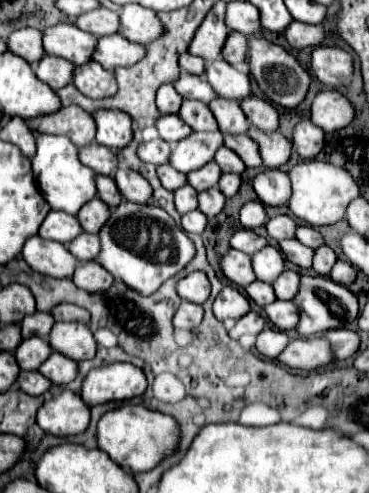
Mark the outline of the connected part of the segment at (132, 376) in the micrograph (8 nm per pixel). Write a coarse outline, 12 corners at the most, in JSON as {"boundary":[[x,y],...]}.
{"boundary":[[131,363],[91,369],[81,399],[93,407],[143,395],[147,379]]}

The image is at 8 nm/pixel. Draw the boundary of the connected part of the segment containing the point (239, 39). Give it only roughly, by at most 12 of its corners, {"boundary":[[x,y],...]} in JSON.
{"boundary":[[229,31],[221,55],[227,63],[243,63],[247,39]]}

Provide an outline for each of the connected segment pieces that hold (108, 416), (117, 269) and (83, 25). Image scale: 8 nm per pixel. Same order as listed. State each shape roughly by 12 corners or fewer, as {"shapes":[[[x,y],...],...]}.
{"shapes":[[[125,403],[97,423],[97,445],[129,473],[179,441],[173,417]],[[125,199],[97,263],[155,293],[195,255],[165,209]],[[105,7],[83,13],[75,25],[95,37],[115,33],[119,15]]]}

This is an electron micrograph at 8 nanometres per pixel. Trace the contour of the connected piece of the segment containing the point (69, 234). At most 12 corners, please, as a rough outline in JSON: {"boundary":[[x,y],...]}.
{"boundary":[[49,211],[43,239],[67,243],[81,233],[75,215]]}

